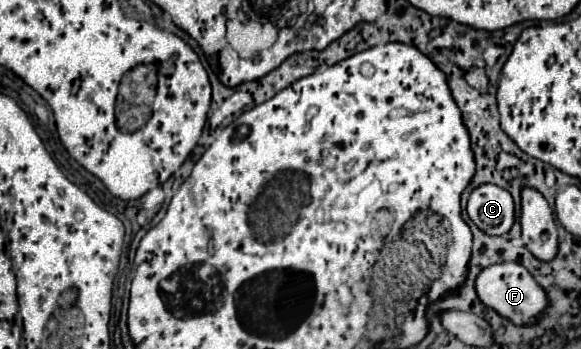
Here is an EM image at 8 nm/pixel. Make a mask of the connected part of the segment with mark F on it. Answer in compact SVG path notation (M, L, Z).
M503 262L503 264L493 264L485 268L475 280L475 290L485 306L493 308L499 316L511 320L517 326L537 324L537 318L549 306L545 290L535 282L529 270L517 262Z

